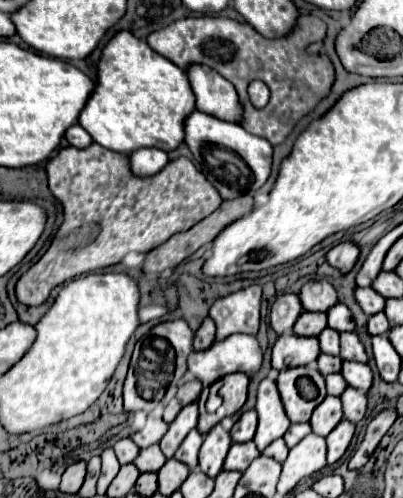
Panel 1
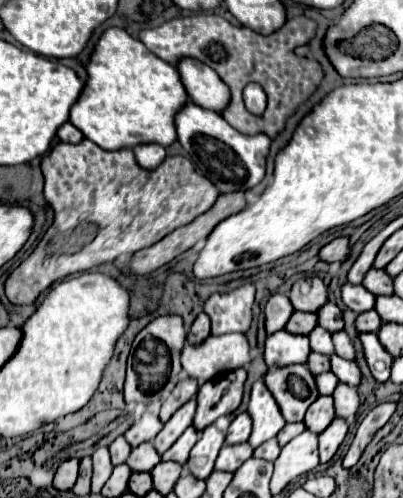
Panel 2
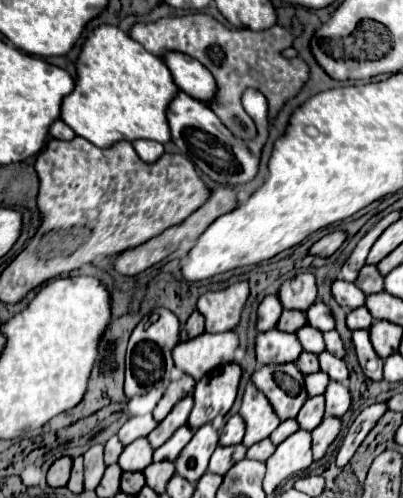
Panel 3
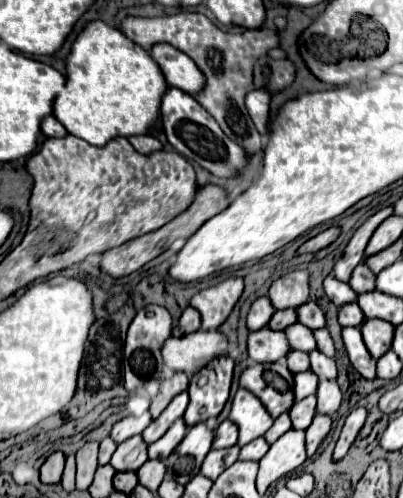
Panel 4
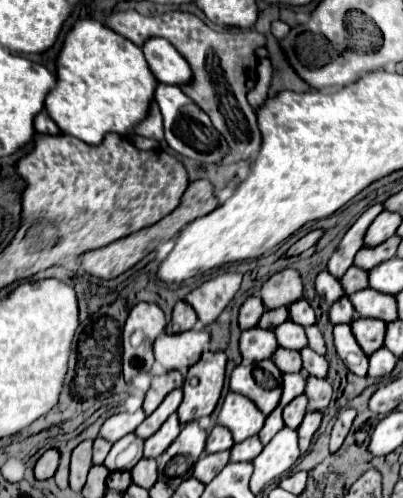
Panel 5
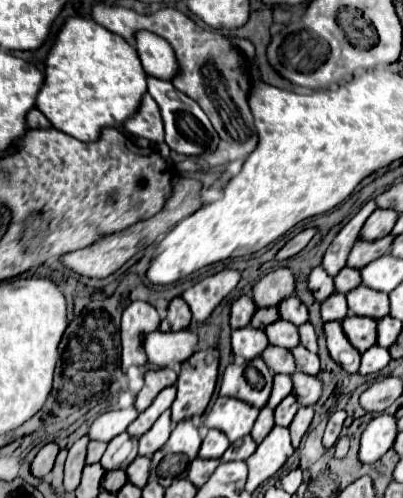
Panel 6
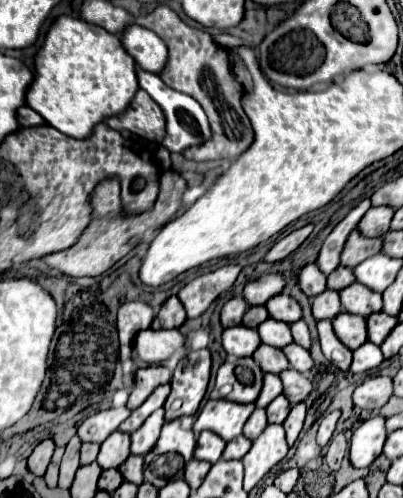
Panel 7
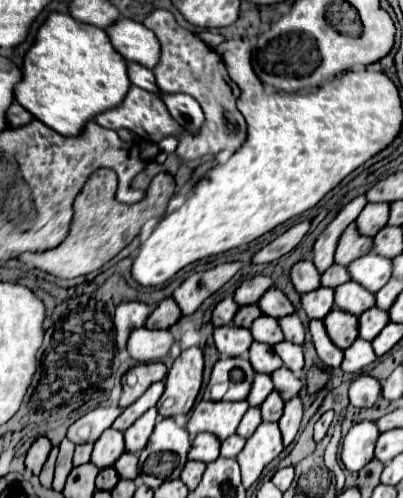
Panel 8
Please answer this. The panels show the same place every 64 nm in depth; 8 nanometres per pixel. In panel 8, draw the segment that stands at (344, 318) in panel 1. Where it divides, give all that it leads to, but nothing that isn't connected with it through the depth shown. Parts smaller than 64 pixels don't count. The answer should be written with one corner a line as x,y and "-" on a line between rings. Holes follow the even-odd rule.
268,288
258,300
258,308
262,310
262,314
268,314
272,318
282,318
294,312
290,300
278,288

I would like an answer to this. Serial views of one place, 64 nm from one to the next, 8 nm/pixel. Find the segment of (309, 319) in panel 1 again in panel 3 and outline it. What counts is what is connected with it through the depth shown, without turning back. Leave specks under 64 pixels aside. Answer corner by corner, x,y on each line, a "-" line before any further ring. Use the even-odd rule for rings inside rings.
284,310
280,316
280,324
276,324
282,332
296,332
300,326
306,324
306,314
300,310

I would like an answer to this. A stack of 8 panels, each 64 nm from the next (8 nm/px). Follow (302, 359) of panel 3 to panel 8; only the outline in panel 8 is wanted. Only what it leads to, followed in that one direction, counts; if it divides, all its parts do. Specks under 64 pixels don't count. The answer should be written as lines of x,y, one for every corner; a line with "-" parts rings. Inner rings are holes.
262,342
252,344
252,348
248,350
248,360
256,372
264,372
264,374
270,374
282,366
282,360
274,354
274,350

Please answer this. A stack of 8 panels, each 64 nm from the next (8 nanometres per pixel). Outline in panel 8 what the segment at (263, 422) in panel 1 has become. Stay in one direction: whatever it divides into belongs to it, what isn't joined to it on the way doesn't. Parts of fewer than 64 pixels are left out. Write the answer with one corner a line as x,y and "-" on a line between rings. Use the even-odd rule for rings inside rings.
200,400
190,410
190,420
186,424
188,434
194,438
200,432
210,432
220,440
226,440
236,432
236,426
246,410
248,404
244,400
242,402

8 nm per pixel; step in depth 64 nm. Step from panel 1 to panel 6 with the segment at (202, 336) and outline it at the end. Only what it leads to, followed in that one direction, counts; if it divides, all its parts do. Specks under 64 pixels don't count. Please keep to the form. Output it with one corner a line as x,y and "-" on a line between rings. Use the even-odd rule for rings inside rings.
172,298
172,302
168,304
168,310
166,310
166,318
162,318
158,330
164,330
164,332
184,330
184,328
188,328
190,320
192,320
192,314
190,314
188,304
182,298

